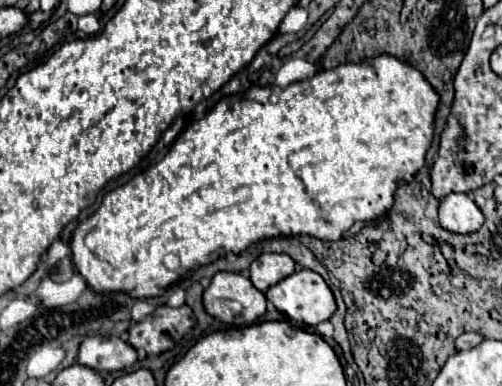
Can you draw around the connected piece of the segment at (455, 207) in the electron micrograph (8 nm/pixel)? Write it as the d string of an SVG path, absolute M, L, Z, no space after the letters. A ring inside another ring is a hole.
M448 194L440 200L440 226L456 234L476 232L484 224L484 214L468 194Z

